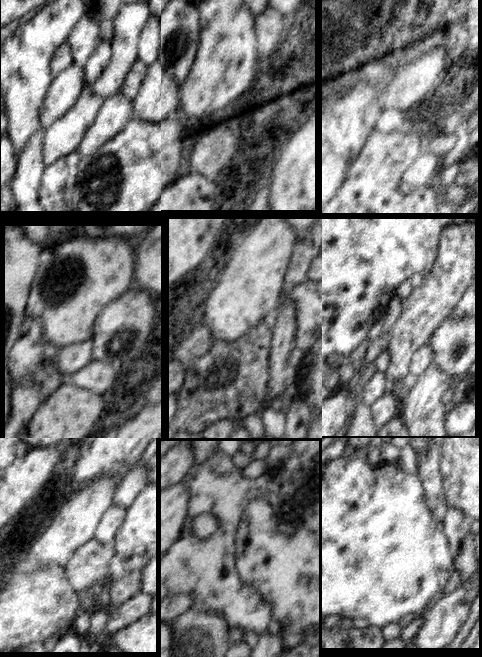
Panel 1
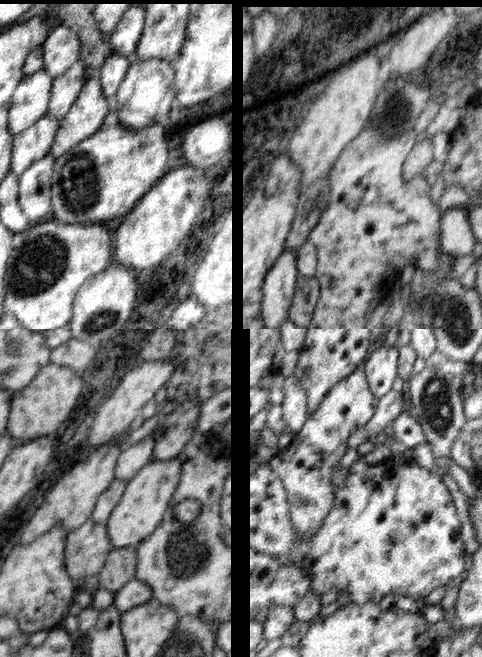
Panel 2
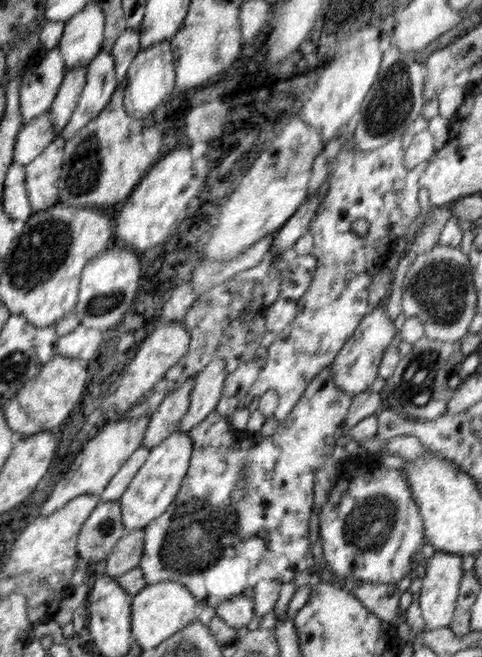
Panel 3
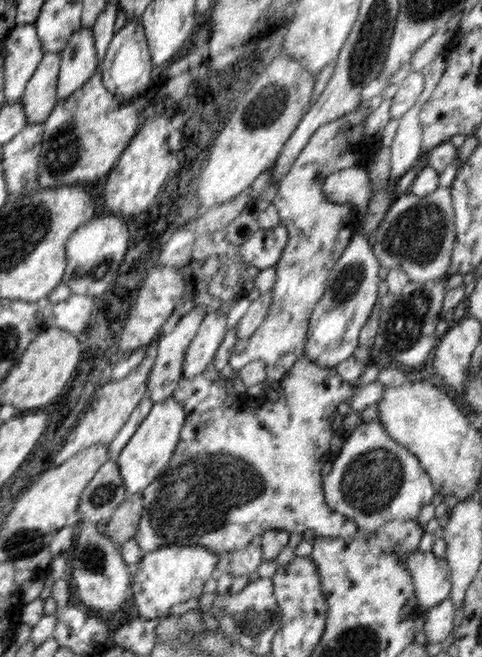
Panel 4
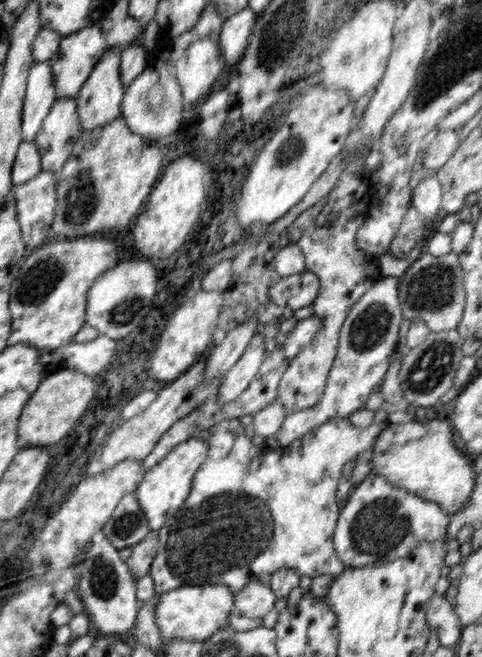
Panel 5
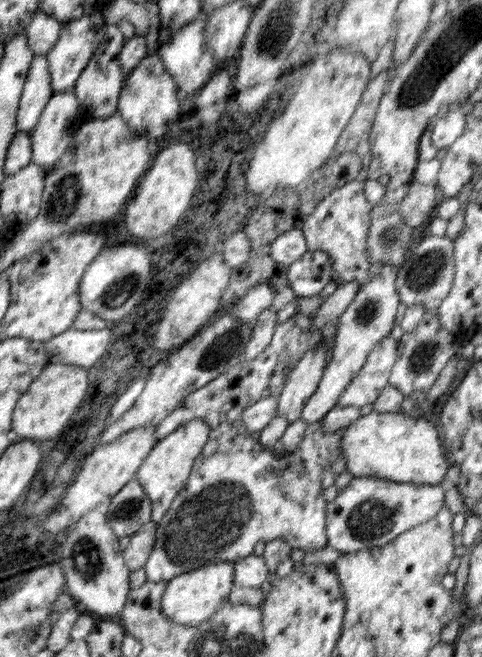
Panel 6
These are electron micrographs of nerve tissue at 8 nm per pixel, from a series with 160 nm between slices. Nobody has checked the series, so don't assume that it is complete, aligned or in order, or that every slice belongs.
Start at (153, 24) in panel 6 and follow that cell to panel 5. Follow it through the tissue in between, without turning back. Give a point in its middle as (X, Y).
(122, 29)

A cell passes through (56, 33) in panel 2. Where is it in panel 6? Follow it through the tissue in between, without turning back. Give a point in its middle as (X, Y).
(79, 40)

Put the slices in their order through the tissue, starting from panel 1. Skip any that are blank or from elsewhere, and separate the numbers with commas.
1, 2, 3, 4, 5, 6

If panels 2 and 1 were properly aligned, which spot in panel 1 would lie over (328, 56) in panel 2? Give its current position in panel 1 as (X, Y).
(333, 60)

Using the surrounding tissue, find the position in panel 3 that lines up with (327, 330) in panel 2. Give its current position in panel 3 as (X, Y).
(311, 318)

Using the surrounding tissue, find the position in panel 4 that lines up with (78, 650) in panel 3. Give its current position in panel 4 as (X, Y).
(66, 621)

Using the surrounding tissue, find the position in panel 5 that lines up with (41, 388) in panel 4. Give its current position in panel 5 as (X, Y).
(49, 422)

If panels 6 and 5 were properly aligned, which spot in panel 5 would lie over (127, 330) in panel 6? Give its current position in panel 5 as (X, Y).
(134, 343)

